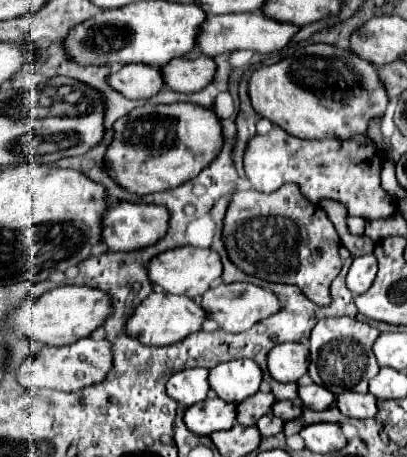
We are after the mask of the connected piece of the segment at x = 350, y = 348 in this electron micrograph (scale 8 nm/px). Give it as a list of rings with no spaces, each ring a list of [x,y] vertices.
[[[323,318],[315,324],[311,332],[311,364],[309,376],[315,384],[325,386],[335,396],[343,394],[345,388],[351,392],[365,394],[369,388],[369,380],[377,376],[379,364],[373,354],[373,342],[381,336],[381,330],[371,326],[369,322],[361,322],[355,318]]]

